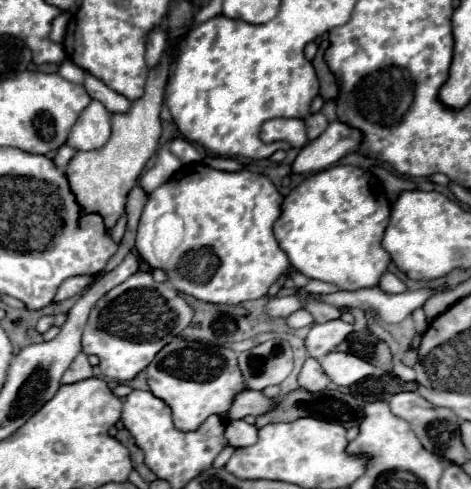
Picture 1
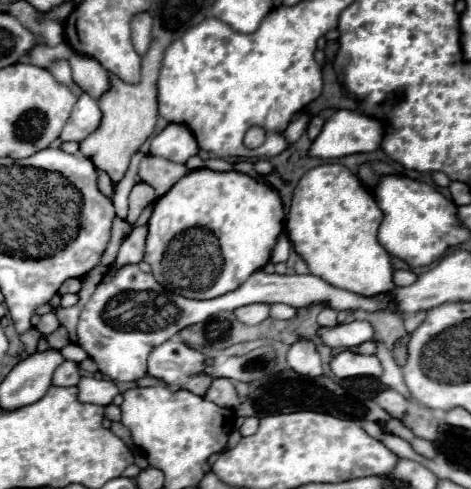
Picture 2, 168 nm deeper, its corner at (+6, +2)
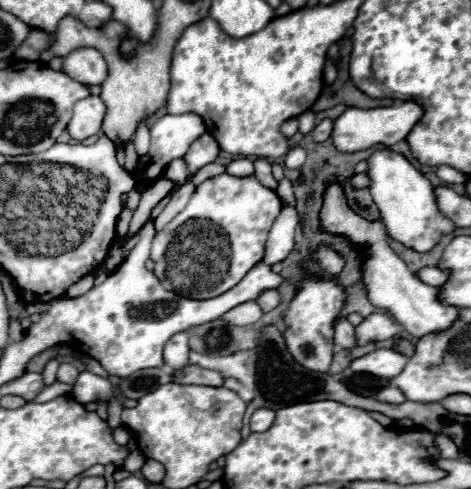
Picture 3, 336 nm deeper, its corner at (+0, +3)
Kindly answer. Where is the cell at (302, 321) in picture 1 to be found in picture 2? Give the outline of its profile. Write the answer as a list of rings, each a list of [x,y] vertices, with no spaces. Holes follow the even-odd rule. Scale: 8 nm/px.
[[[272,304],[270,306],[270,316],[274,320],[290,320],[290,318],[296,316],[296,310],[288,304]]]

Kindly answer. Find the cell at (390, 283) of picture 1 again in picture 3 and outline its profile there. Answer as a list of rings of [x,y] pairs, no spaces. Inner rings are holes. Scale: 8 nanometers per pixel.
[[[424,267],[418,271],[418,277],[434,287],[442,287],[448,281],[448,271],[440,269],[440,267]]]

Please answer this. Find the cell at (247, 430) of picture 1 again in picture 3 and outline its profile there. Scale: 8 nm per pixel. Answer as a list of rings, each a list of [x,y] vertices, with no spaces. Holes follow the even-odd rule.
[[[260,407],[260,411],[254,411],[254,415],[250,417],[250,429],[252,431],[268,431],[270,425],[274,423],[276,411]]]

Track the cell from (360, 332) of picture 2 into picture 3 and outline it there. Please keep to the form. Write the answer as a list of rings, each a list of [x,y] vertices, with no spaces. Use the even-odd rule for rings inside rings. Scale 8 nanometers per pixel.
[[[372,313],[356,327],[356,337],[360,345],[366,345],[368,341],[382,341],[396,337],[400,331],[402,331],[400,323],[396,323],[396,319],[392,319],[388,313]]]

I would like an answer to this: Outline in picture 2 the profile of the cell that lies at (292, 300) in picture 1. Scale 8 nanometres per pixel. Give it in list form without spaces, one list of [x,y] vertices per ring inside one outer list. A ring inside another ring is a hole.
[[[248,304],[248,306],[242,306],[242,308],[234,310],[234,314],[244,324],[260,324],[262,320],[268,318],[270,306],[268,304]]]

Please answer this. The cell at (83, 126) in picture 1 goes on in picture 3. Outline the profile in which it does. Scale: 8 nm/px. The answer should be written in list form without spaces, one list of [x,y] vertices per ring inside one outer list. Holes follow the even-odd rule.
[[[90,95],[88,99],[80,99],[74,107],[74,115],[68,123],[68,133],[76,141],[84,141],[90,135],[102,133],[102,119],[106,115],[106,105],[100,97]]]

